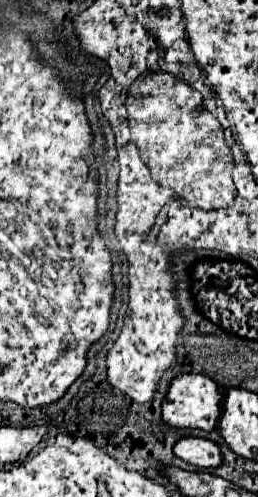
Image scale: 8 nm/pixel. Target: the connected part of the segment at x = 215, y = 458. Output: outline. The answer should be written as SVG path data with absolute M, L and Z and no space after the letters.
M181 438L175 446L173 446L175 456L179 456L181 460L201 466L201 468L211 468L211 466L219 466L221 464L221 450L215 442L207 440L207 438Z

